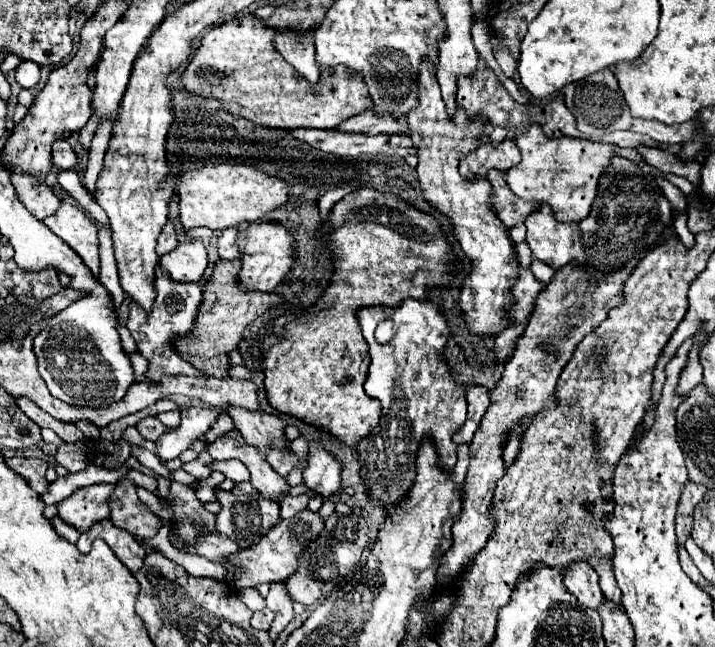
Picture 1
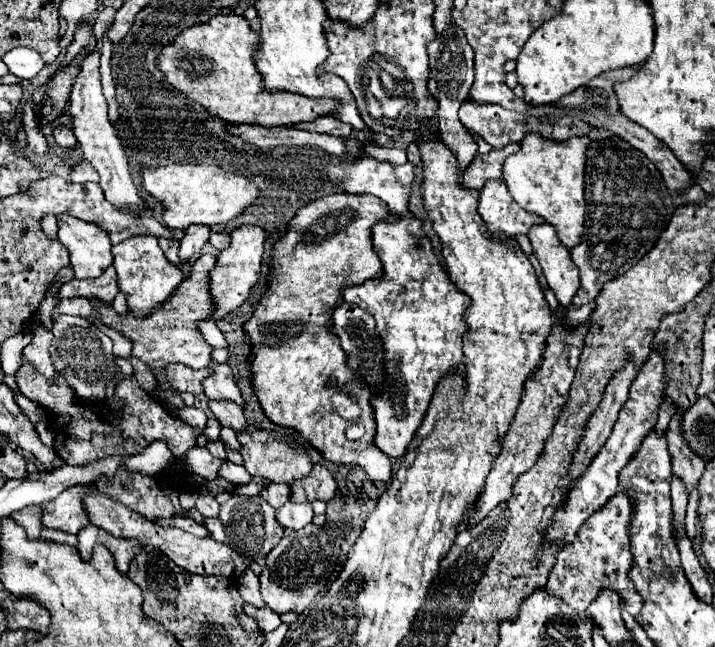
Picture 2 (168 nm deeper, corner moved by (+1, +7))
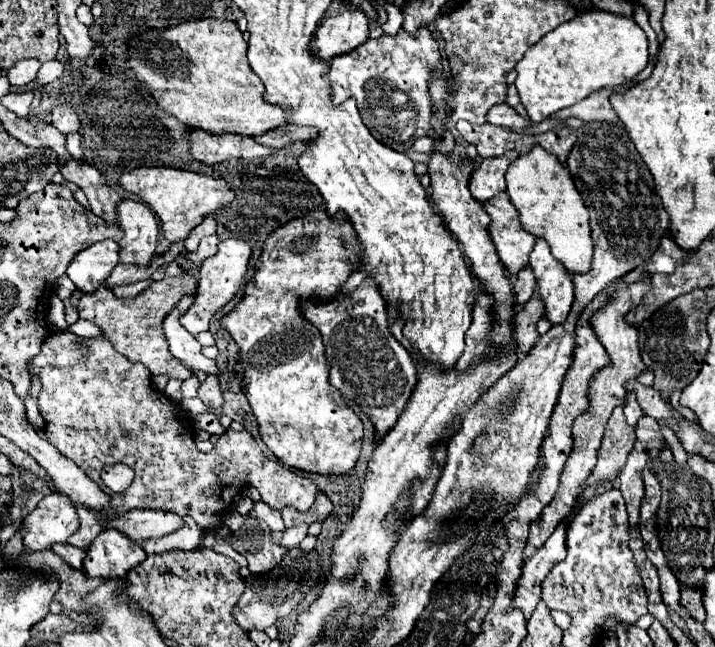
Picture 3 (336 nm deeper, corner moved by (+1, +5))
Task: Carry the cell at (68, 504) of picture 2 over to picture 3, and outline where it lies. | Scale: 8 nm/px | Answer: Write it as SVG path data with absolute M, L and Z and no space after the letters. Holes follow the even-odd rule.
M52 492L24 518L24 548L28 552L50 548L54 542L64 544L78 530L78 514L74 504L64 494Z

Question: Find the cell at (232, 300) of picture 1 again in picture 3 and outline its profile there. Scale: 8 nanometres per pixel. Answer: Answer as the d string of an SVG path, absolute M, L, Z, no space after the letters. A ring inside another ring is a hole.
M182 274L152 282L152 286L146 288L142 294L126 300L116 298L110 288L100 286L98 292L84 294L80 298L78 314L80 318L100 326L104 336L114 344L114 350L118 350L130 362L142 362L154 376L164 374L168 378L186 380L192 376L192 372L184 370L182 362L170 354L170 348L166 346L166 336L162 334L162 322L166 320L166 314L172 310L172 306L176 306L188 294L196 294L196 288L198 280L194 274Z

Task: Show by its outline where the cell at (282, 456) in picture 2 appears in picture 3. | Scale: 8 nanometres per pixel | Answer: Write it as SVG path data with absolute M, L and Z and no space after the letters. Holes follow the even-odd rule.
M54 332L48 336L48 340L42 344L42 350L26 364L26 372L30 376L36 376L42 384L40 396L38 396L38 410L46 422L44 432L48 436L48 442L54 444L60 454L64 454L68 460L72 460L76 466L80 466L90 480L96 484L102 482L100 472L106 464L128 464L136 472L136 478L128 492L114 494L106 486L102 486L104 492L112 498L110 510L116 514L128 512L132 508L160 508L160 510L172 510L180 516L190 514L196 524L206 528L216 528L220 524L218 512L224 512L228 506L232 507L234 496L246 486L252 484L258 488L262 500L270 504L276 510L282 510L286 506L294 506L300 512L306 512L316 496L316 484L302 476L300 472L284 466L280 460L268 456L264 450L260 450L260 444L256 438L248 432L236 432L228 428L218 444L210 452L200 452L194 444L194 430L190 416L182 410L180 404L170 400L166 394L152 388L150 372L142 364L134 364L122 354L118 354L110 340L98 338L98 340L82 340L90 348L90 356L82 358L78 350L74 348L74 342L82 340L74 336L72 332Z

